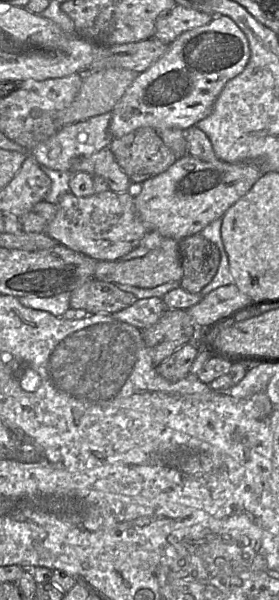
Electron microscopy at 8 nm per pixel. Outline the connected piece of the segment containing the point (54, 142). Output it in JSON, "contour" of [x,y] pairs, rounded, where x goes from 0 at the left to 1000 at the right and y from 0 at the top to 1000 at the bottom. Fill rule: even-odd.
{"contour":[[[398,187],[326,195],[312,200],[233,210],[172,232],[143,237],[108,253],[151,277],[183,300],[183,310],[154,335],[204,340],[226,325],[251,320],[247,298],[258,267],[280,262],[323,262],[394,240],[391,208]]]}

